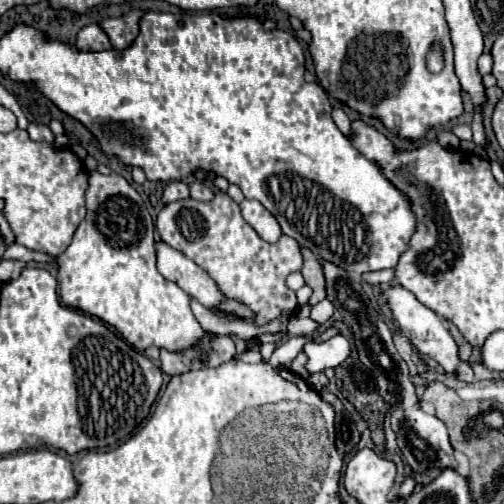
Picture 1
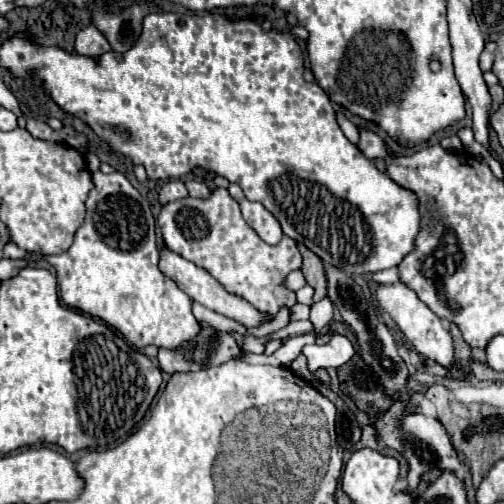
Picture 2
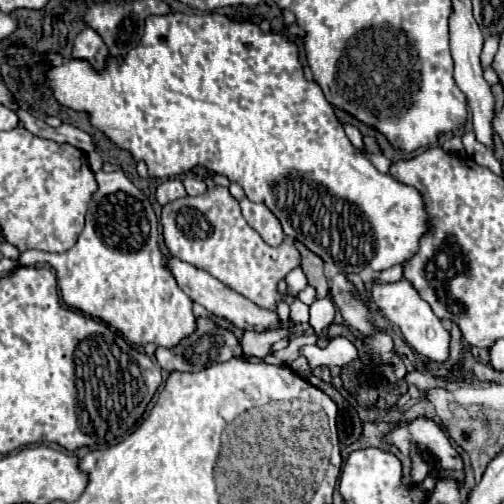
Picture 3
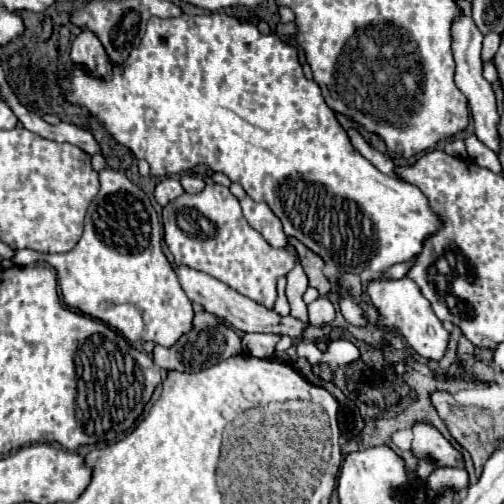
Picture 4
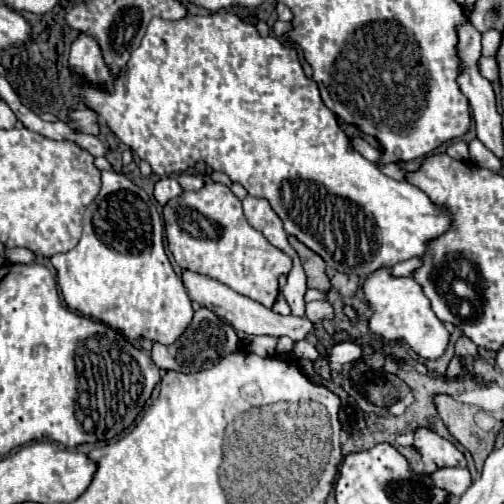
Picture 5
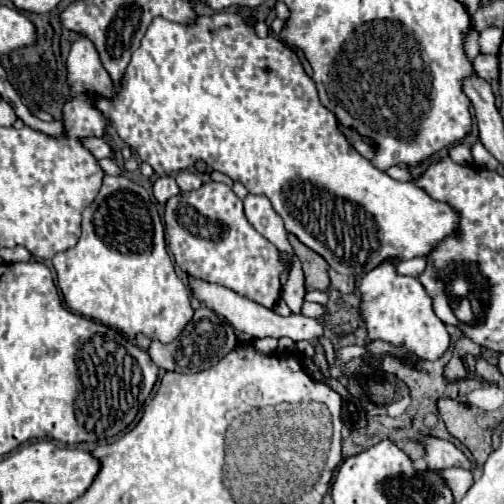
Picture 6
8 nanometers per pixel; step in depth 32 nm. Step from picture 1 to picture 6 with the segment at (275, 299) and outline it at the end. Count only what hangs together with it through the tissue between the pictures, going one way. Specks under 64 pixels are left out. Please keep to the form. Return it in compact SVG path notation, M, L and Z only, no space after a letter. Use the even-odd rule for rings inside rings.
M208 182L198 190L172 196L164 208L164 222L170 252L184 272L218 282L266 308L276 304L280 274L290 266L280 256L280 250L252 228L244 216L242 200L226 184Z

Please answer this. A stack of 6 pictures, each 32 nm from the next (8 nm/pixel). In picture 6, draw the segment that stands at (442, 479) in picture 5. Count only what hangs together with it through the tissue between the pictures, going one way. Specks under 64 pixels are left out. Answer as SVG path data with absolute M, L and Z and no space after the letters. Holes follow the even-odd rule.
M444 468L444 470L438 472L438 476L452 490L456 502L468 492L468 488L474 482L470 470L464 470L464 468Z

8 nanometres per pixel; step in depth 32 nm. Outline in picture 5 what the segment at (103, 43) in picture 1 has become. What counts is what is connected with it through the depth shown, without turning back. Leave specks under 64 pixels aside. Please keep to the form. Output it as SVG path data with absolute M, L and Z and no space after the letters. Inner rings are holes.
M80 34L72 42L70 50L70 70L90 82L106 84L112 82L112 72L104 62L98 42L90 34Z

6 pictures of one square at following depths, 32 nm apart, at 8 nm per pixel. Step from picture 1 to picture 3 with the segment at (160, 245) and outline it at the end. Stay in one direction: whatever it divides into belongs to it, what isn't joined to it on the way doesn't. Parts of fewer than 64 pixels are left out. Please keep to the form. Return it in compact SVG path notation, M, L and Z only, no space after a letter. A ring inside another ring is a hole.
M166 256L166 270L176 278L176 282L178 282L178 286L194 300L194 302L198 302L198 304L202 304L206 310L210 310L210 312L214 312L214 314L218 314L218 316L224 316L224 318L228 318L236 328L240 328L240 330L256 330L256 332L260 332L260 330L264 330L264 328L278 328L278 316L274 314L274 312L264 312L262 308L256 308L256 304L252 304L250 300L246 300L244 296L240 296L240 294L236 294L236 292L232 292L230 288L226 288L224 284L220 284L216 278L212 278L208 272L204 272L204 270L200 270L200 268L196 268L196 266L192 266L192 264L188 264L188 262L184 262L184 260L180 260L180 258L176 258L176 256Z

